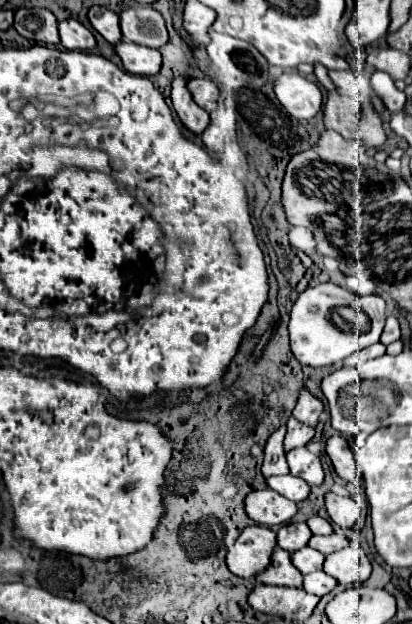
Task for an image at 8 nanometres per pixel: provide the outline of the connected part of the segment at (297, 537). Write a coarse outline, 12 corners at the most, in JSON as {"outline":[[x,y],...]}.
{"outline":[[306,523],[278,531],[278,547],[292,553],[306,547],[312,531]]}

